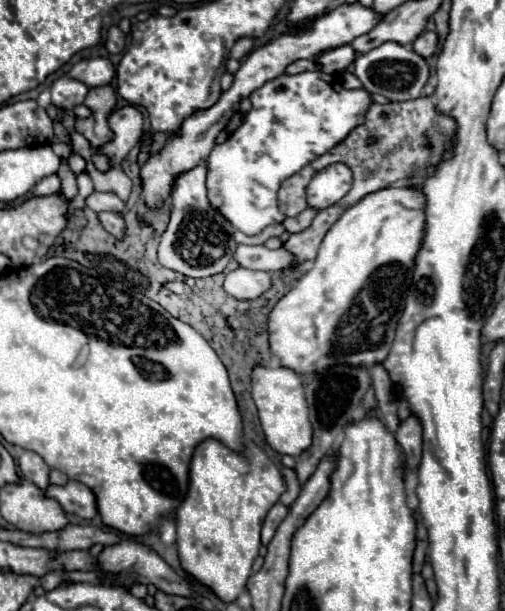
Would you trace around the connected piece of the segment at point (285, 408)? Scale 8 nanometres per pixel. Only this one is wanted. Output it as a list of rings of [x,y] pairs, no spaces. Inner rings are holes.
[[[254,366],[252,374],[252,398],[258,408],[260,424],[266,436],[266,442],[280,454],[298,456],[302,448],[310,446],[312,432],[310,420],[306,412],[306,398],[302,396],[302,378],[290,368],[268,368],[268,366]]]

